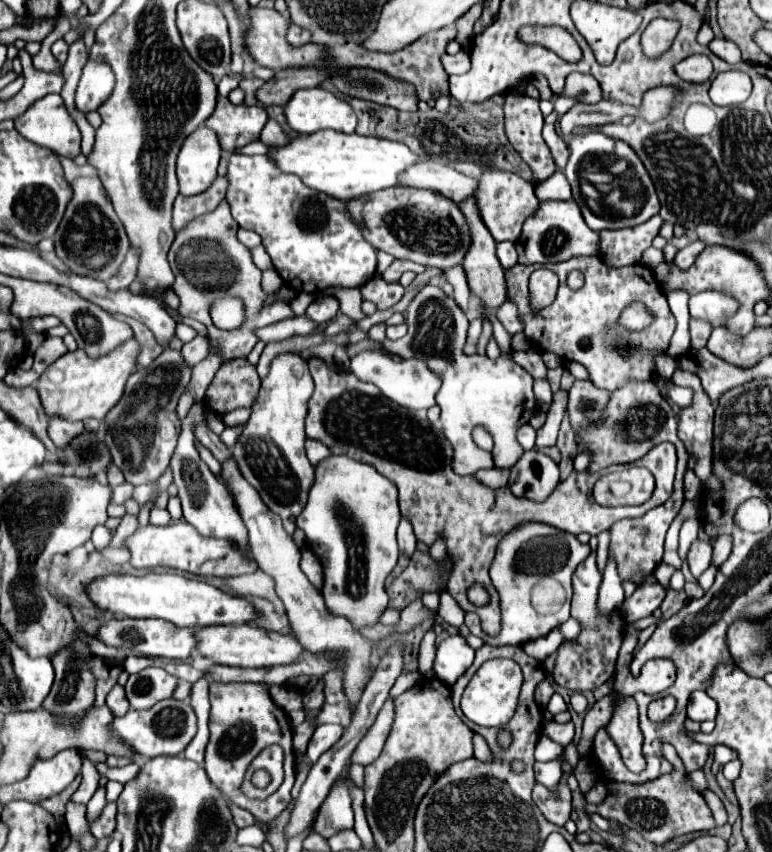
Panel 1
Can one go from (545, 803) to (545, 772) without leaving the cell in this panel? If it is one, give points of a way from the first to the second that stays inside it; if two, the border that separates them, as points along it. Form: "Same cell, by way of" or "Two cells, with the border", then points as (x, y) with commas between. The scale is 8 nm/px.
Two cells, with the border (536, 783), (546, 786), (549, 789), (550, 795), (552, 795), (552, 797), (554, 798), (558, 798), (559, 783), (561, 782), (561, 779), (564, 775)

